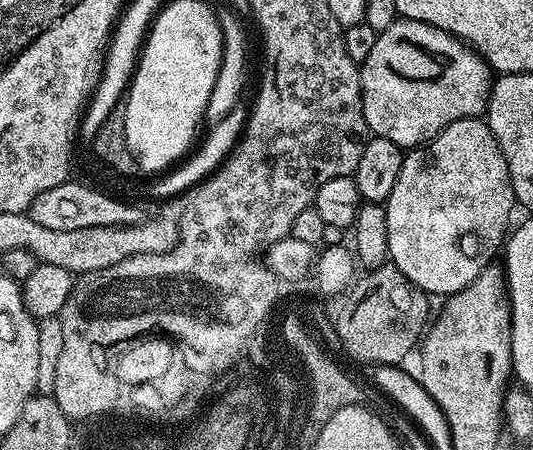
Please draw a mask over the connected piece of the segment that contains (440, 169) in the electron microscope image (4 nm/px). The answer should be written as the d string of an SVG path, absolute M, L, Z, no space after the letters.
M481 117L460 119L451 125L447 125L447 129L443 129L434 139L430 139L428 143L412 148L405 155L403 169L399 169L399 178L395 181L395 189L391 189L389 198L384 202L384 207L387 215L388 258L391 260L392 266L397 267L399 273L403 273L403 277L407 277L407 281L411 281L419 290L424 291L430 297L436 297L436 295L448 297L459 293L467 285L471 285L471 281L475 281L475 277L479 277L479 273L483 273L483 269L494 262L493 254L496 251L498 254L502 250L503 244L507 239L507 232L511 227L509 218L513 215L513 207L515 208L513 186L511 185L509 170L507 169L507 161L503 157L499 141L495 141L495 137L491 133L488 122Z

